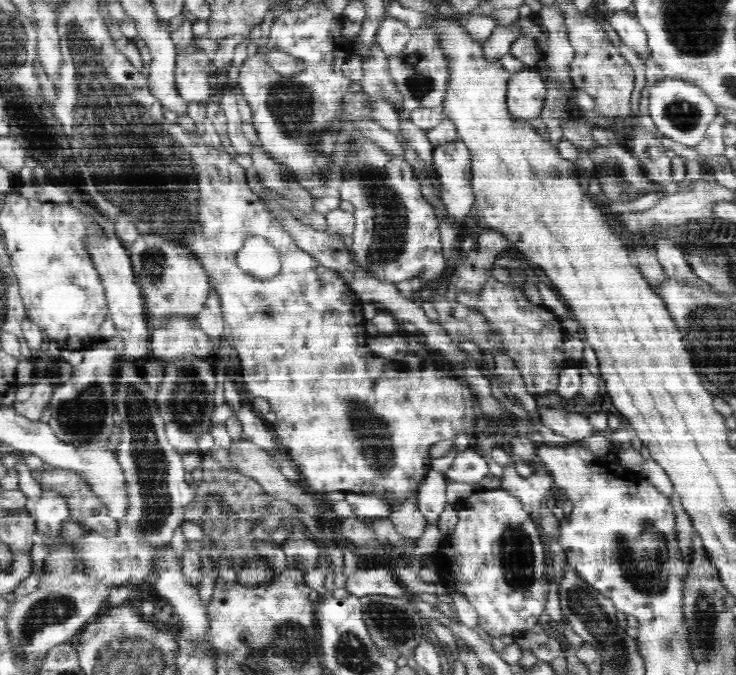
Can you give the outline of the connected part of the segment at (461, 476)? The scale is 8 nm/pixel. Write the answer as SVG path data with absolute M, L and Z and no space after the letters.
M471 448L462 452L460 458L452 464L452 468L449 468L445 473L450 481L482 484L483 486L491 476L488 472L486 458L482 458L481 454Z

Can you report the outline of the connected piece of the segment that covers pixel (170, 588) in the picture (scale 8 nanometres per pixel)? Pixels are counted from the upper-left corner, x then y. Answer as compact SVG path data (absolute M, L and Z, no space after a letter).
M168 547L157 564L157 582L155 589L160 597L172 605L181 618L183 628L180 630L187 641L196 641L207 629L207 612L199 595L188 585L181 571L180 560L172 547Z

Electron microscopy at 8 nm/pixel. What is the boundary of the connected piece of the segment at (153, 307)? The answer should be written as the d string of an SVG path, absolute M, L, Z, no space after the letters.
M150 232L138 234L136 240L128 247L135 268L136 281L139 282L144 291L143 295L148 300L150 322L154 326L160 322L160 316L170 312L192 316L198 314L209 292L210 277L196 251L190 248L189 244L171 236Z

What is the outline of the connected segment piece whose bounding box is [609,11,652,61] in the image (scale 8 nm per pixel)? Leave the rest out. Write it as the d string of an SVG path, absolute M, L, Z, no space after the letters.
M618 11L609 14L609 22L615 32L619 34L623 44L630 46L642 60L650 60L652 49L648 44L647 32L642 28L634 14Z

